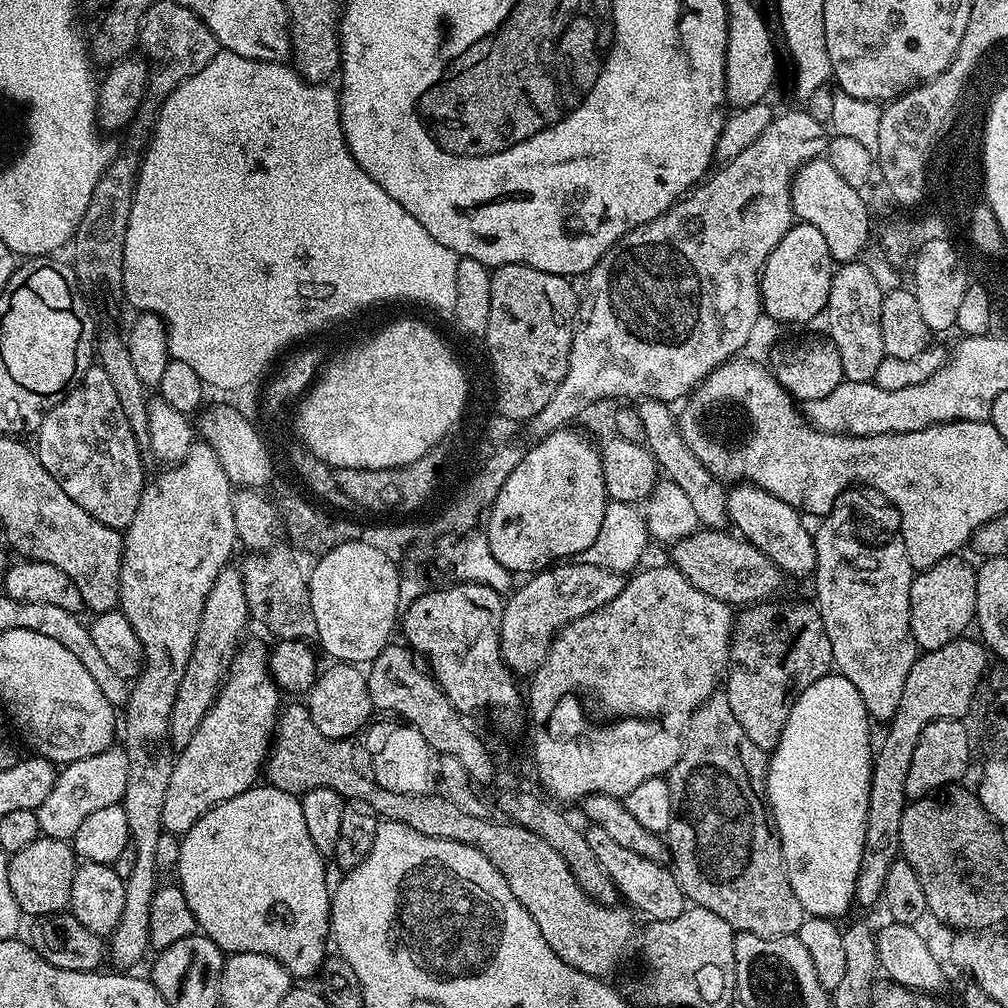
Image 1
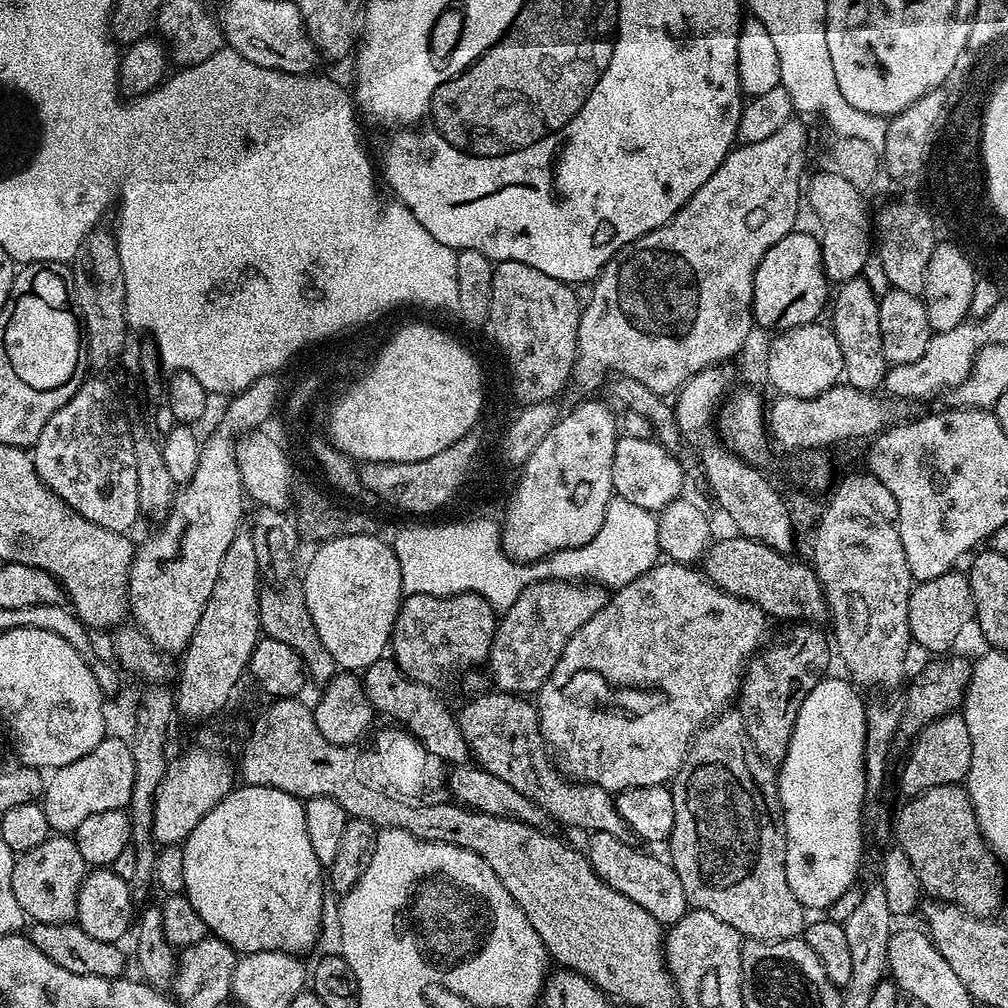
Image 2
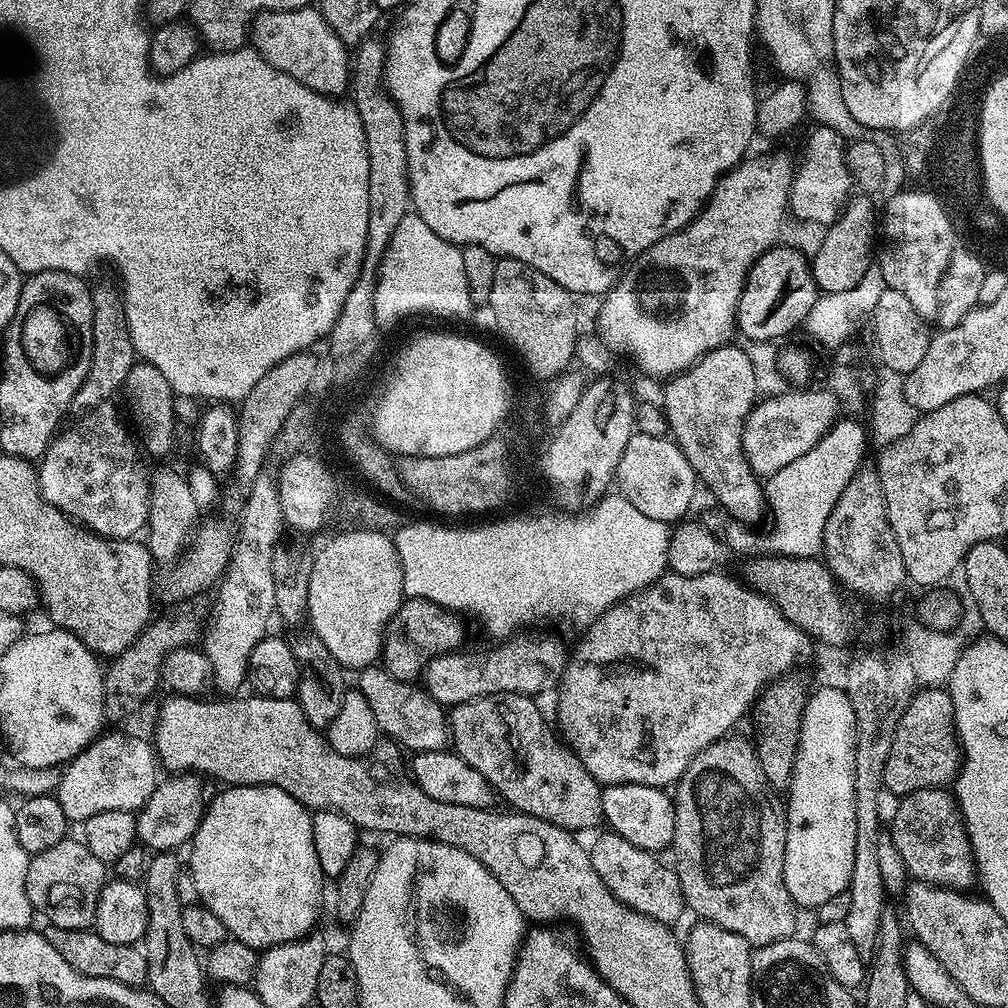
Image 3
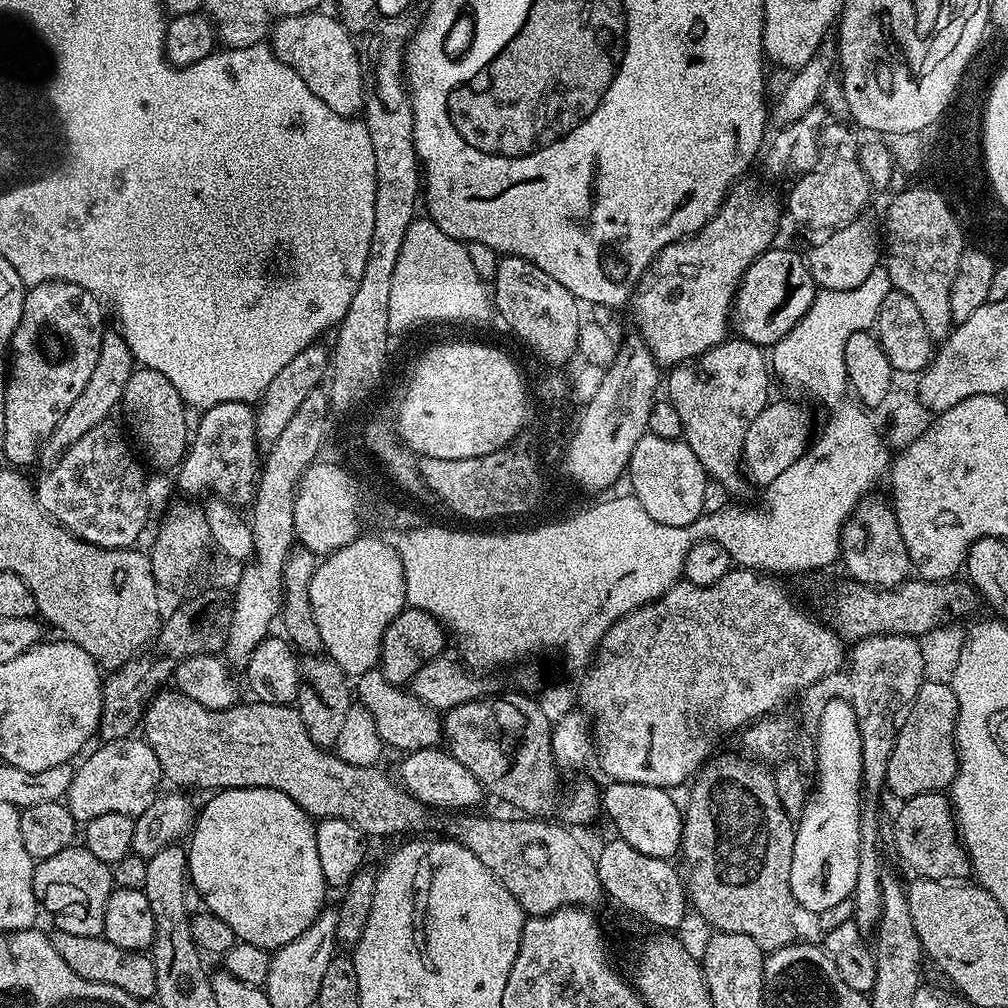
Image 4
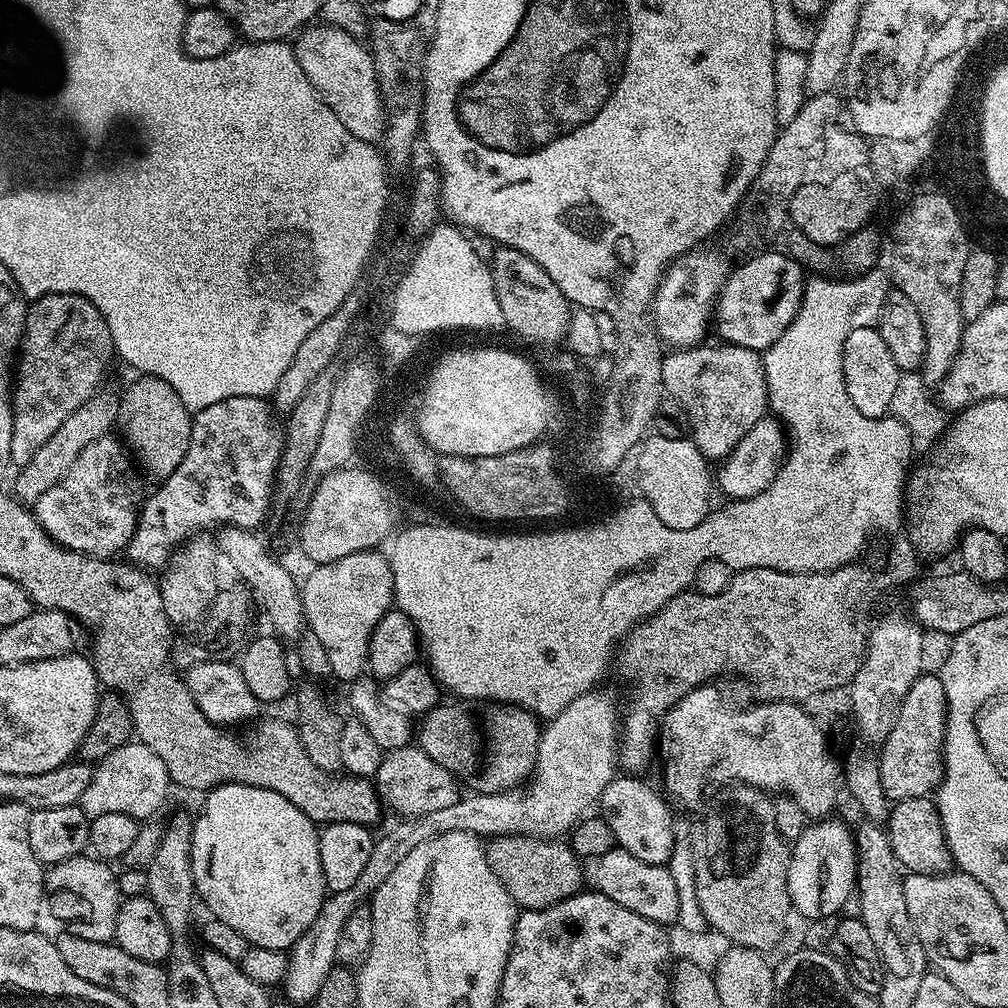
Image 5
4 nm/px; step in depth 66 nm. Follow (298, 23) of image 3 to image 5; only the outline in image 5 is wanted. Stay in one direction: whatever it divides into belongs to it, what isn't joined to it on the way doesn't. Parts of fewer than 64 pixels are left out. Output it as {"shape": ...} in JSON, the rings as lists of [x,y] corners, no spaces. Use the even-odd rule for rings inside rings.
{"shape":[[[320,22],[305,27],[295,37],[294,51],[298,66],[302,66],[302,72],[326,106],[334,110],[338,122],[342,122],[342,126],[346,126],[354,138],[376,146],[383,141],[388,117],[384,111],[384,97],[380,95],[380,82],[376,79],[371,51],[356,40],[359,39],[355,35]]]}

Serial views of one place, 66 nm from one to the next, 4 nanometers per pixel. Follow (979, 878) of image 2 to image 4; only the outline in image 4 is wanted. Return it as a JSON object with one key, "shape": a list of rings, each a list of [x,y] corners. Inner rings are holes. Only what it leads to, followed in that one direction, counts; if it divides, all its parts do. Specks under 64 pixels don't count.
{"shape":[[[927,792],[903,801],[894,812],[892,839],[894,851],[925,880],[960,882],[969,875],[970,861],[958,825],[954,819],[952,801],[944,792]]]}

